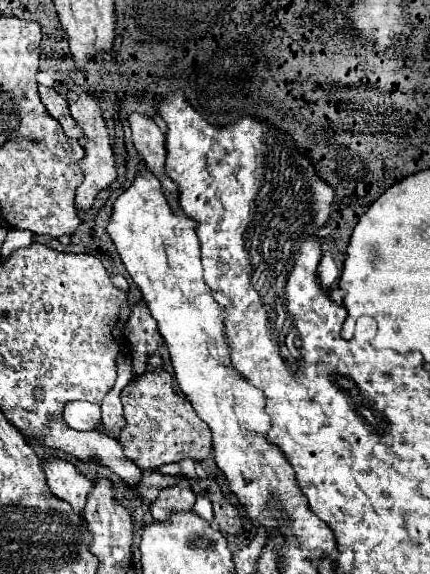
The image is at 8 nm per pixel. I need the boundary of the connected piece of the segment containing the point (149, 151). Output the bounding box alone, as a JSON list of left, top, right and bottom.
[129,113,179,213]

